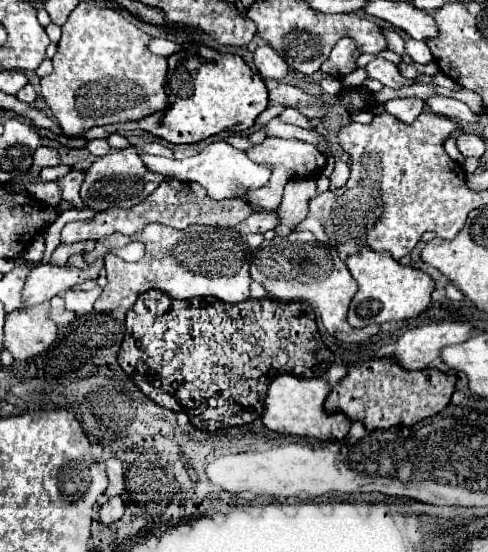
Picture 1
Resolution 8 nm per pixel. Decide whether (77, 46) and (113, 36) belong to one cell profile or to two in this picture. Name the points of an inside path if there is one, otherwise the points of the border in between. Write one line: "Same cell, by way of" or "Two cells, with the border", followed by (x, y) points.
Same cell, by way of (96, 43)

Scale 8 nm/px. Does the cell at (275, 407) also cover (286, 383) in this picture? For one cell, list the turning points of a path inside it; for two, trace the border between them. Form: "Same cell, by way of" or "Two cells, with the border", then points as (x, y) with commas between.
Same cell, by way of (288, 400)

